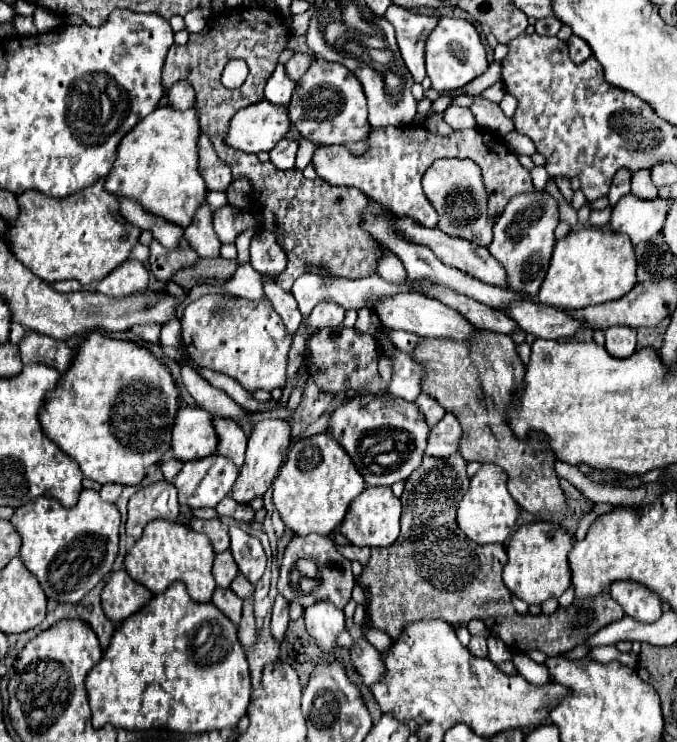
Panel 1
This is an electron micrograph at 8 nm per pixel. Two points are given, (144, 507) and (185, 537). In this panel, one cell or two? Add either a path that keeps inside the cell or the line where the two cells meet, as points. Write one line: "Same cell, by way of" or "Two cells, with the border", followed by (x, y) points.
Two cells, with the border (132, 541), (138, 540), (144, 532), (144, 527), (154, 519), (165, 519), (165, 521), (175, 522)

